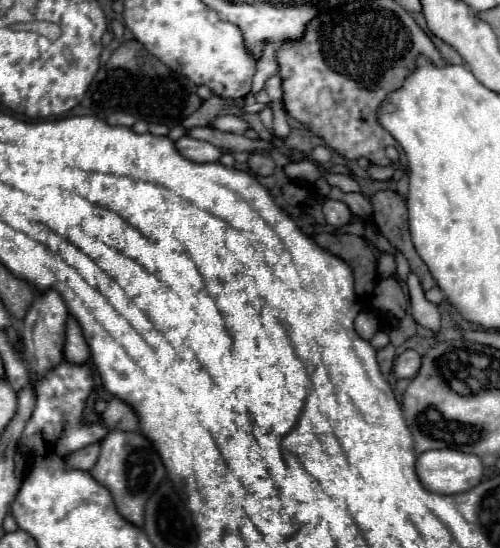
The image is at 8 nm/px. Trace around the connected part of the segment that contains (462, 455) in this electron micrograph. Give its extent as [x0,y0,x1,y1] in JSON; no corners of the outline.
[416,450,482,494]

